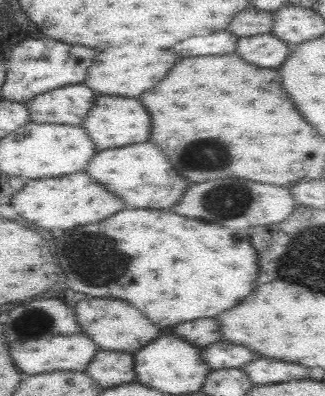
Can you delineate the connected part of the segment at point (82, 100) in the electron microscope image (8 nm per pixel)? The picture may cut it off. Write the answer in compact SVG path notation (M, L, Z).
M82 84L60 87L27 101L29 122L78 125L86 119L94 93Z

